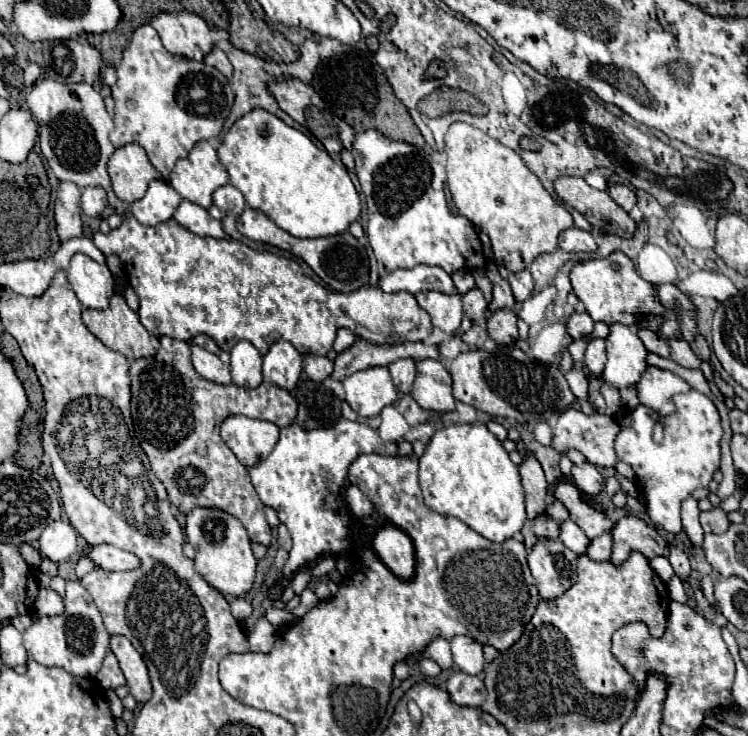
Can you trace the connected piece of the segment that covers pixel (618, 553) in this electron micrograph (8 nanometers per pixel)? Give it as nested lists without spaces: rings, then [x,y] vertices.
[[[624,516],[620,518],[614,528],[610,530],[612,534],[612,564],[620,566],[632,552],[644,554],[648,560],[656,556],[668,556],[668,544],[666,540],[658,534],[658,530],[638,516]]]

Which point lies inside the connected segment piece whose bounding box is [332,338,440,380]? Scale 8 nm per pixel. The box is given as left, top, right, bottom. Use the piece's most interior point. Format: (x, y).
(363, 354)

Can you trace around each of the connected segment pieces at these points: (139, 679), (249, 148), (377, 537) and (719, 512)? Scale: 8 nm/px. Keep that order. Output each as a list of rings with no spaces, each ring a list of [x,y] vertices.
[[[112,636],[110,648],[118,658],[118,664],[126,676],[130,694],[136,698],[136,702],[142,702],[142,704],[148,702],[152,696],[152,686],[150,686],[148,670],[142,656],[134,650],[134,646],[126,636]]]
[[[252,110],[226,132],[218,158],[230,174],[230,182],[244,194],[250,208],[256,208],[280,222],[280,228],[292,232],[292,236],[334,236],[346,232],[352,222],[360,218],[360,196],[342,164],[336,164],[324,148],[314,146],[314,142],[300,130],[286,126],[274,114],[266,110]]]
[[[382,526],[372,538],[370,546],[380,556],[380,560],[404,580],[414,576],[414,548],[408,534],[400,532],[400,528]]]
[[[712,508],[708,512],[700,514],[700,524],[704,528],[704,532],[714,532],[714,534],[724,534],[730,526],[730,520],[726,516],[726,512],[722,508]]]

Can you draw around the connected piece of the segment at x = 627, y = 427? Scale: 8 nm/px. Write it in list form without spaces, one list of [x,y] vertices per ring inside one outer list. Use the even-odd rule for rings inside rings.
[[[690,390],[686,394],[674,396],[676,412],[660,416],[652,408],[638,404],[634,410],[626,412],[620,418],[620,432],[616,434],[616,456],[618,460],[632,466],[636,472],[638,488],[646,502],[646,514],[650,520],[668,532],[680,534],[680,506],[696,490],[706,488],[720,468],[720,440],[722,426],[720,414],[706,394]],[[656,422],[664,426],[664,442],[654,444],[652,428]]]

